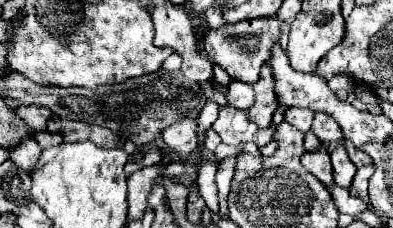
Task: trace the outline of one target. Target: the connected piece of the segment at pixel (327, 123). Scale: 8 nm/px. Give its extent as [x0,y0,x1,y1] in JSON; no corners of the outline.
[312,111,342,149]

